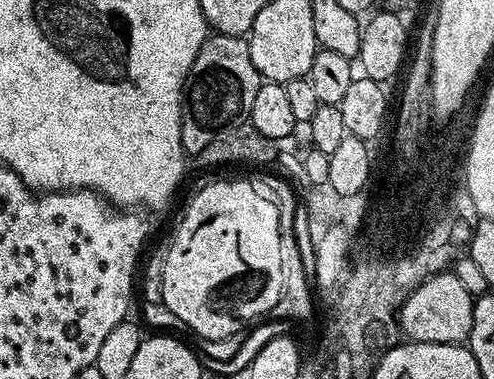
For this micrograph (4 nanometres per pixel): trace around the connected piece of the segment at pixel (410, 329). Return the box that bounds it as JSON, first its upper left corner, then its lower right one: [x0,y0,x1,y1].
[398,273,475,344]

